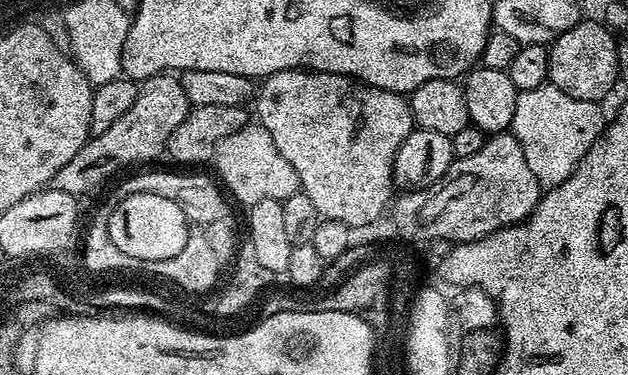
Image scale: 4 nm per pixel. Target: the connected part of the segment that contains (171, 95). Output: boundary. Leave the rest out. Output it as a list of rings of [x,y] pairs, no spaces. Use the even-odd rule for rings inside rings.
[[[161,74],[159,76],[152,76],[149,80],[143,81],[136,89],[136,97],[134,98],[134,106],[130,106],[130,110],[126,110],[126,114],[122,114],[122,118],[118,118],[118,122],[114,122],[114,126],[110,126],[110,130],[106,130],[103,134],[98,134],[97,136],[92,136],[87,142],[82,146],[82,150],[78,150],[78,154],[74,154],[74,158],[70,158],[70,162],[66,162],[66,166],[62,166],[62,170],[58,170],[58,174],[55,178],[52,179],[51,187],[62,190],[66,194],[78,196],[78,197],[87,197],[88,189],[103,184],[105,182],[111,181],[112,176],[115,172],[123,173],[125,170],[123,168],[128,168],[131,164],[140,164],[136,166],[144,166],[147,160],[152,160],[156,155],[163,153],[168,146],[168,139],[170,134],[174,134],[174,130],[178,130],[178,126],[182,126],[182,122],[188,117],[190,111],[190,105],[188,99],[186,98],[186,90],[182,90],[179,79],[172,74]]]

